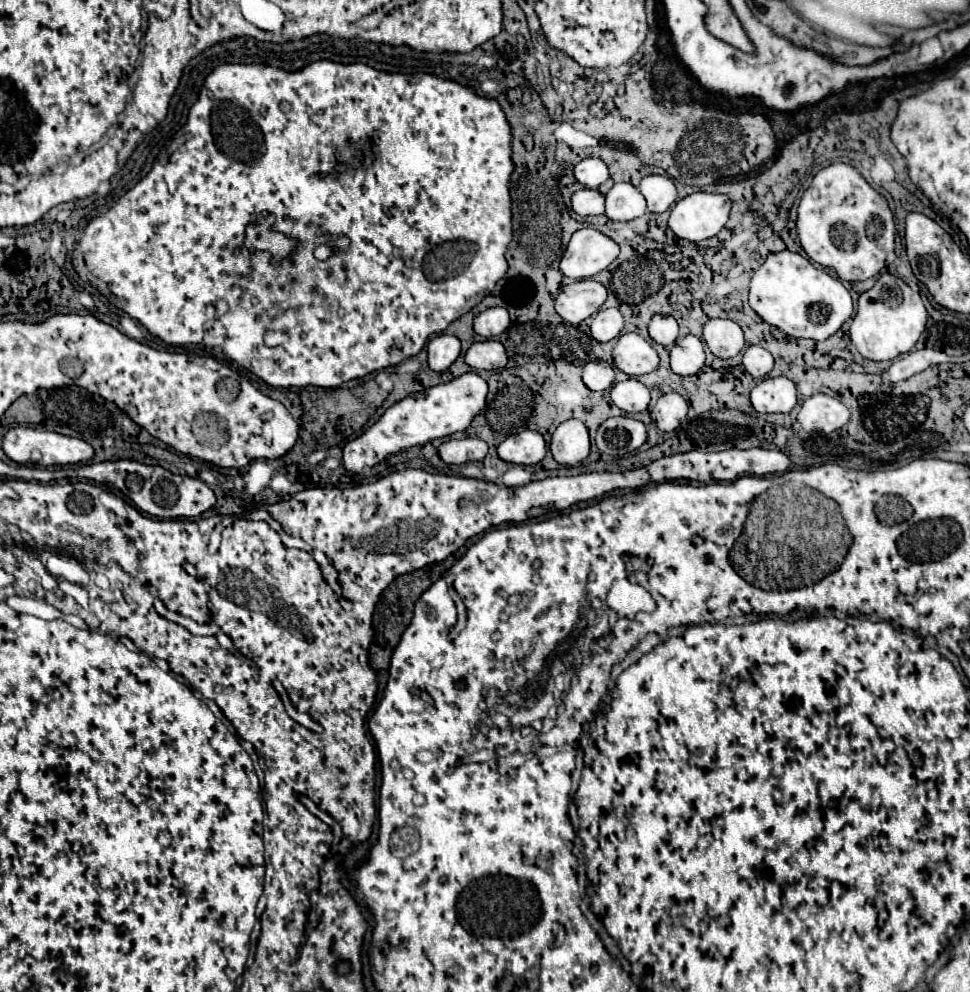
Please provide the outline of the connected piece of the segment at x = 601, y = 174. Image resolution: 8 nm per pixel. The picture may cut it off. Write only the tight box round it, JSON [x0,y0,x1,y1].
[574,157,610,189]

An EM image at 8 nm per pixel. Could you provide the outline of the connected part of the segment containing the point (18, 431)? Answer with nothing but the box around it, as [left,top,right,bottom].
[2,427,94,465]

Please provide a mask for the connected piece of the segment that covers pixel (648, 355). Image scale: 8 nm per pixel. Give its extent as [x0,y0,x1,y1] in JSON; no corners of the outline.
[612,333,658,377]

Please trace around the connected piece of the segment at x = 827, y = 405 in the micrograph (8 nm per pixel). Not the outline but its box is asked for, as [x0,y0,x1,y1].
[798,395,850,433]

